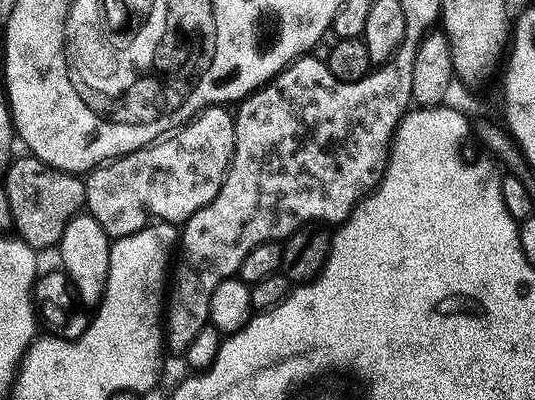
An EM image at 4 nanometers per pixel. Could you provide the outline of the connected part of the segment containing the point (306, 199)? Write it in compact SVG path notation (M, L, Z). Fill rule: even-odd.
M304 57L295 60L288 66L287 70L279 75L274 83L267 84L261 91L256 91L249 99L243 100L238 104L237 114L235 115L235 159L231 163L231 172L227 175L227 181L223 186L218 198L210 203L205 209L201 209L201 213L194 215L188 223L182 224L181 242L177 248L177 266L173 271L173 286L169 291L169 302L165 307L165 339L168 346L179 353L186 353L200 333L209 326L211 321L211 298L217 289L217 285L221 285L227 279L238 276L241 265L249 253L253 253L263 243L277 243L286 241L291 236L296 235L302 227L312 225L342 225L350 219L351 215L359 207L359 204L369 195L374 195L380 183L383 182L384 175L387 174L387 163L390 160L393 150L393 140L398 132L399 124L407 118L409 111L375 111L375 107L371 107L371 103L379 103L379 99L375 99L375 95L371 95L371 87L383 87L383 83L371 83L371 78L366 75L361 81L356 83L341 83L333 77L333 73L327 68L326 62L322 58ZM255 159L275 159L275 164L268 169L267 175L271 178L271 184L264 191L258 191L255 188Z

